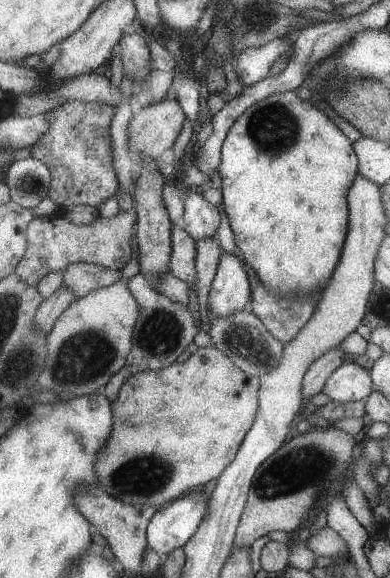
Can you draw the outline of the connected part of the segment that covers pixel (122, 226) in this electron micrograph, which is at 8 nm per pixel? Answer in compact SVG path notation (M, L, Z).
M120 210L112 218L95 217L89 224L73 224L67 217L55 214L39 216L32 220L27 230L27 254L16 266L17 273L30 285L37 283L53 270L64 270L68 264L76 262L93 263L120 271L131 260L133 246L131 238L136 230L137 213Z

